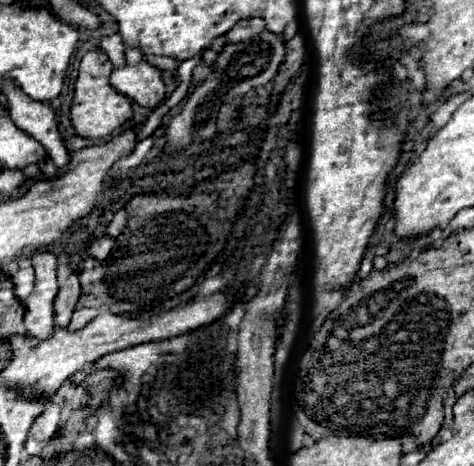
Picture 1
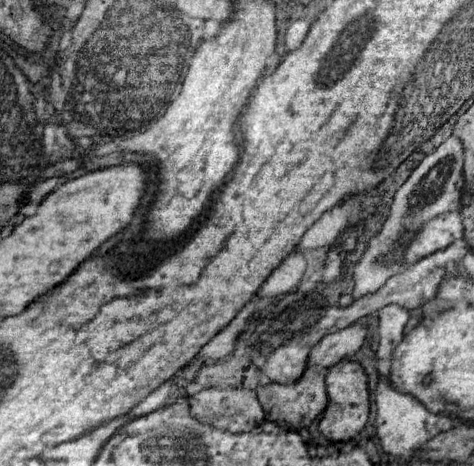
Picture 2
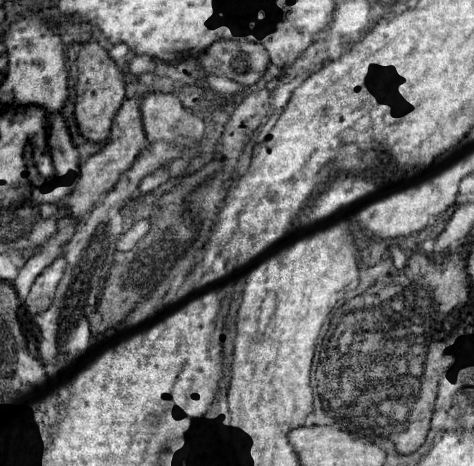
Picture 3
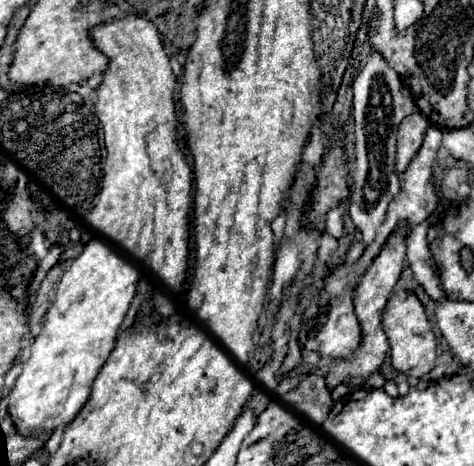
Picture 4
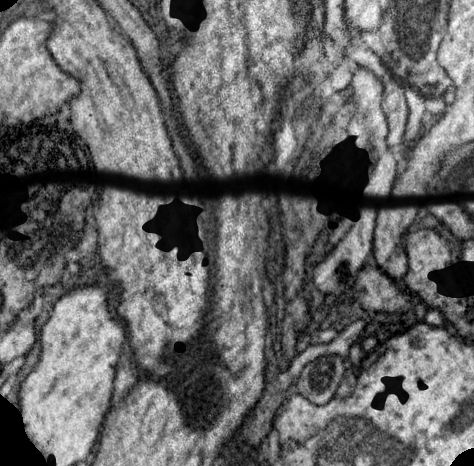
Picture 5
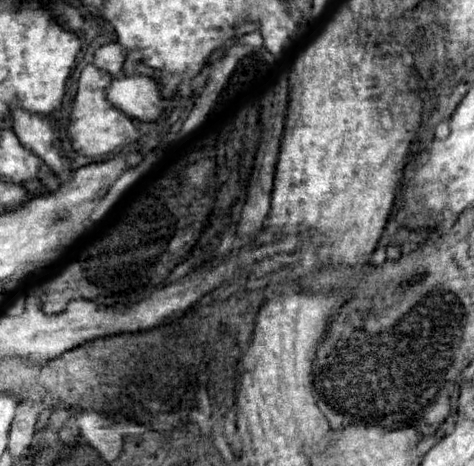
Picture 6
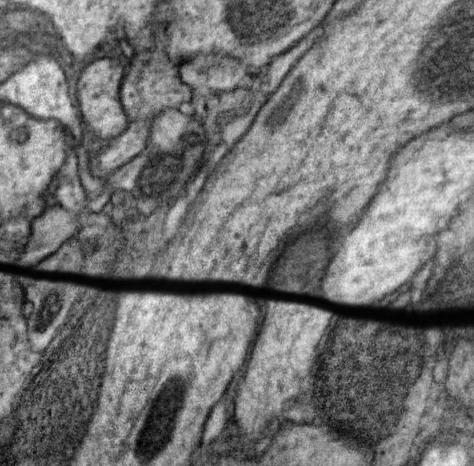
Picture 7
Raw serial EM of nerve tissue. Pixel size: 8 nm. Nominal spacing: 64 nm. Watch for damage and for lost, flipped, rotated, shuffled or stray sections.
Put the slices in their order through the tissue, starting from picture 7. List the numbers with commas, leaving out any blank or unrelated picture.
7, 2, 4, 3, 5, 1, 6

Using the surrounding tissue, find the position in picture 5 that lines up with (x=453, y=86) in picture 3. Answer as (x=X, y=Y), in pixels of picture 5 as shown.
(x=129, y=461)

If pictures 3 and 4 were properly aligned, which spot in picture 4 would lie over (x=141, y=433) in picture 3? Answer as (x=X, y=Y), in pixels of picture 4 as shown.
(x=244, y=9)

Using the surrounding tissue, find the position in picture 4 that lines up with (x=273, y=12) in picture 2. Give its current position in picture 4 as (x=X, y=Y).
(x=153, y=32)

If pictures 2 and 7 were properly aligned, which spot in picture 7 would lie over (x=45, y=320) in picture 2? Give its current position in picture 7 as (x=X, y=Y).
(x=410, y=125)

